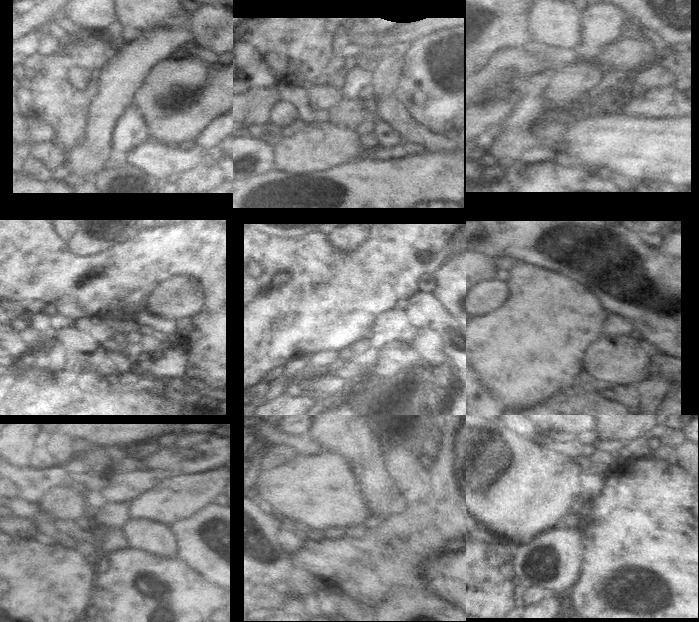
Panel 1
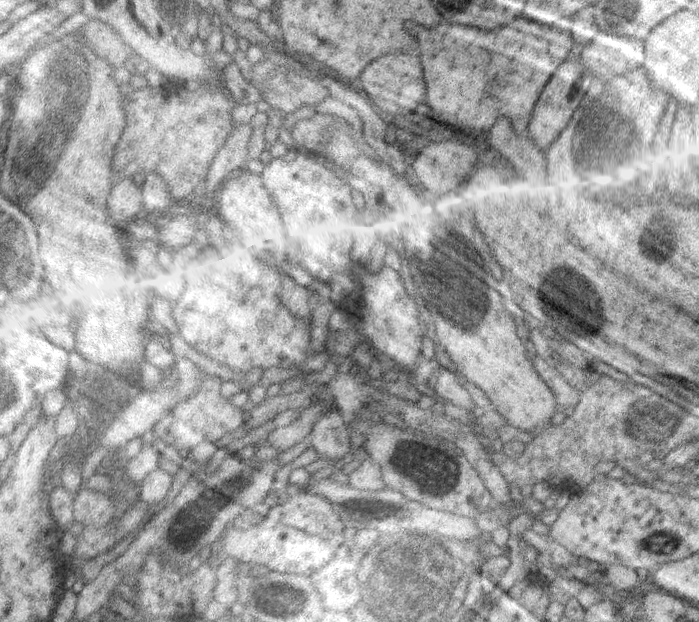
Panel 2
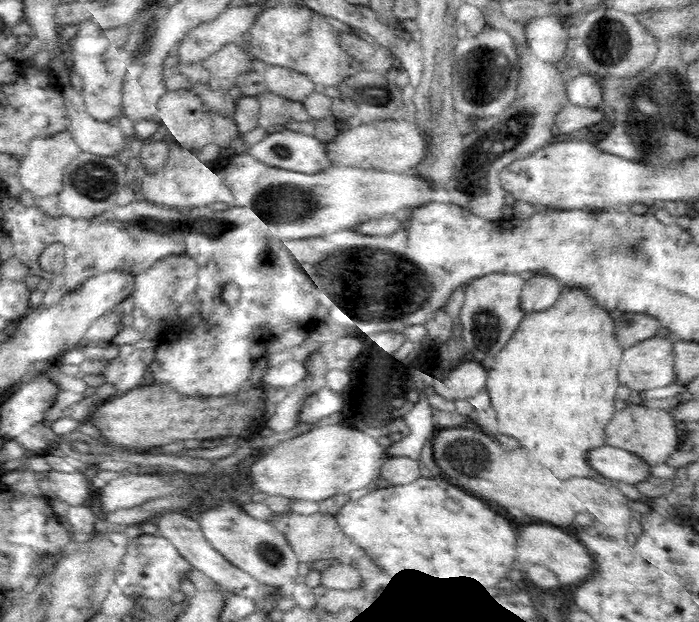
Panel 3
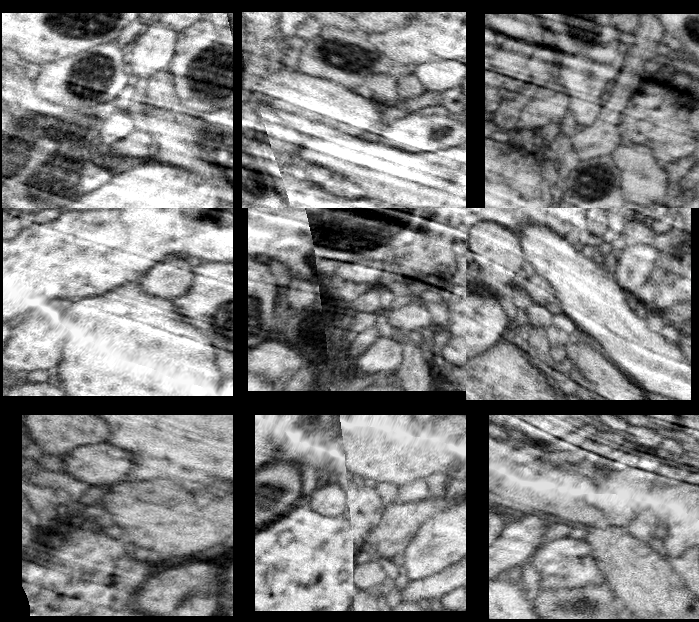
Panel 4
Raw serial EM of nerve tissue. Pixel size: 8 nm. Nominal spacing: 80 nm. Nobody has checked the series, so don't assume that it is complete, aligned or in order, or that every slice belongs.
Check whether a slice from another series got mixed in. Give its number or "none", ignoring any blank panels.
2

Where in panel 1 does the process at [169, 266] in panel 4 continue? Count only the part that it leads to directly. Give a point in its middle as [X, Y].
[484, 298]

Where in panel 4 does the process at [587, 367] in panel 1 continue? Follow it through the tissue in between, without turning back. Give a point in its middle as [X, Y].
[32, 348]

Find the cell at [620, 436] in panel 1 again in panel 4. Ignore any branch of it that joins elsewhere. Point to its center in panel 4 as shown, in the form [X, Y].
[55, 425]

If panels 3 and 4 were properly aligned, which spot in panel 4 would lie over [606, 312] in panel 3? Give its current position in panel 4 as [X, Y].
[78, 296]

